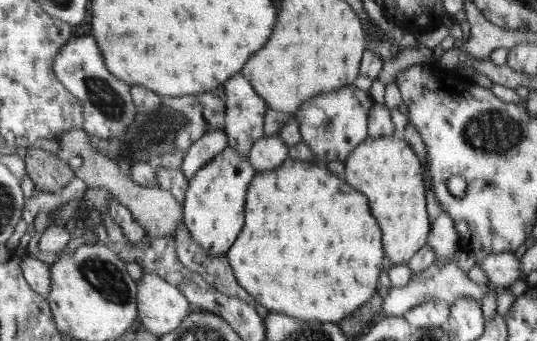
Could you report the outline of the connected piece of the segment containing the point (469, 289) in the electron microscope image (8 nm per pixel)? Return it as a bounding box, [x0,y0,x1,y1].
[381,259,489,316]

